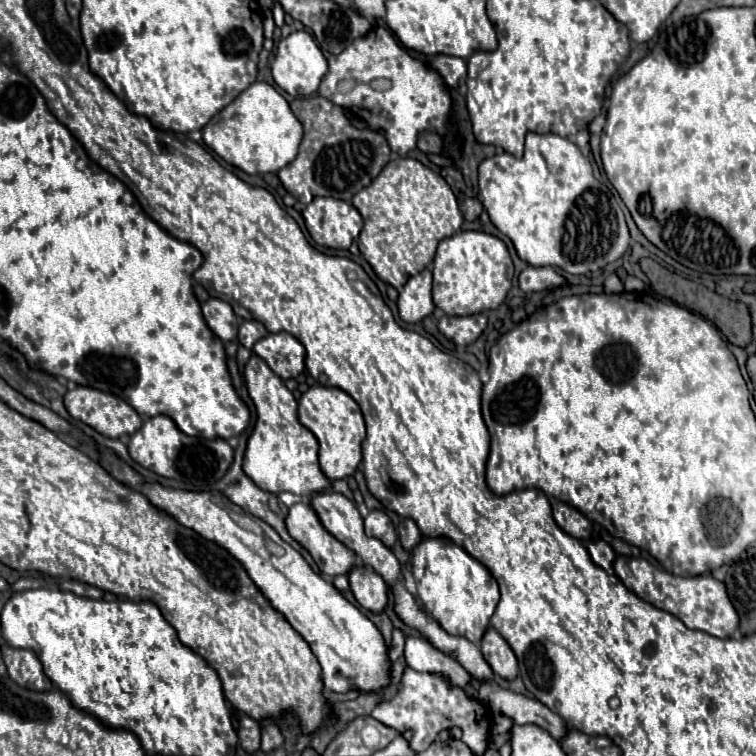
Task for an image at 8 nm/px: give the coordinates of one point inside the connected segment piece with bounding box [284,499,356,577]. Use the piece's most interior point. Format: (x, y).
(333, 558)

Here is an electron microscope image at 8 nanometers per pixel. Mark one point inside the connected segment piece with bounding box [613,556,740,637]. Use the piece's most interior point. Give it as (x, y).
(702, 603)

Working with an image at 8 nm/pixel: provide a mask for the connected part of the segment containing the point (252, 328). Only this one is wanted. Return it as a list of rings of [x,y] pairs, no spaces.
[[[244,321],[244,323],[240,325],[240,329],[238,329],[238,341],[240,341],[246,349],[252,349],[254,343],[256,343],[258,339],[266,337],[266,335],[268,335],[266,327],[264,327],[262,323],[258,323],[258,321]]]

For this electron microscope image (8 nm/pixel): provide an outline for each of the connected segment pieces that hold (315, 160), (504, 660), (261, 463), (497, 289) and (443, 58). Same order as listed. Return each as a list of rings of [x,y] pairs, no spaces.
[[[300,97],[294,99],[290,107],[304,127],[304,139],[294,163],[288,163],[278,171],[278,177],[288,193],[292,193],[294,185],[306,183],[314,197],[350,201],[360,189],[368,187],[390,161],[390,147],[382,133],[354,127],[344,109],[324,97]]]
[[[494,627],[486,629],[486,633],[480,641],[480,649],[496,675],[500,675],[504,679],[514,679],[518,675],[516,655]]]
[[[250,357],[244,375],[248,393],[258,413],[258,421],[246,445],[244,473],[260,489],[266,489],[270,493],[288,491],[300,497],[312,497],[326,491],[332,481],[322,473],[318,465],[318,439],[298,421],[298,403],[294,395],[260,357]]]
[[[460,231],[448,239],[442,239],[438,245],[434,257],[434,303],[446,315],[476,315],[482,311],[496,309],[512,287],[512,275],[514,265],[504,241],[482,231]]]
[[[434,55],[432,67],[444,77],[448,87],[458,87],[466,79],[466,61],[450,55]]]

